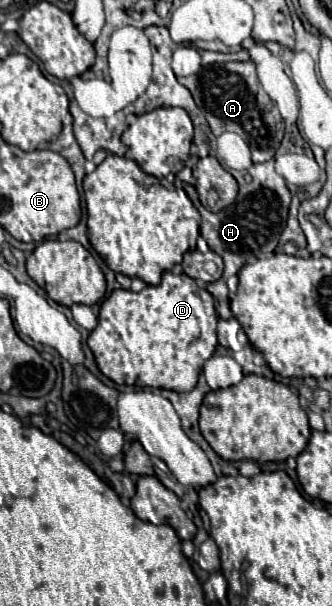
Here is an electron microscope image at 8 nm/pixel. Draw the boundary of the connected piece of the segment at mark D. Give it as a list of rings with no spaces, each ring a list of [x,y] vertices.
[[[166,271],[162,275],[160,285],[156,287],[146,285],[140,293],[126,289],[114,291],[100,307],[98,325],[88,337],[88,347],[94,353],[98,369],[118,385],[160,387],[184,393],[196,387],[204,361],[214,355],[214,349],[218,345],[216,323],[218,315],[214,309],[212,295],[206,289],[200,289],[192,277],[184,273],[176,275],[172,271]]]

